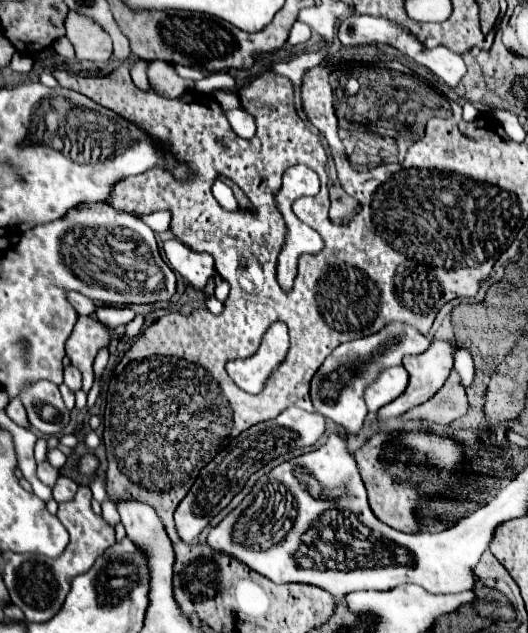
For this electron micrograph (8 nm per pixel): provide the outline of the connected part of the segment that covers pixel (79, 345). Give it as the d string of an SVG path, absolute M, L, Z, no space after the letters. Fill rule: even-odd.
M80 317L78 323L74 325L74 331L66 343L66 355L70 357L72 365L76 365L82 371L84 385L82 391L90 391L94 383L94 371L92 363L100 347L106 347L110 343L108 329L100 323L94 321L92 317Z

